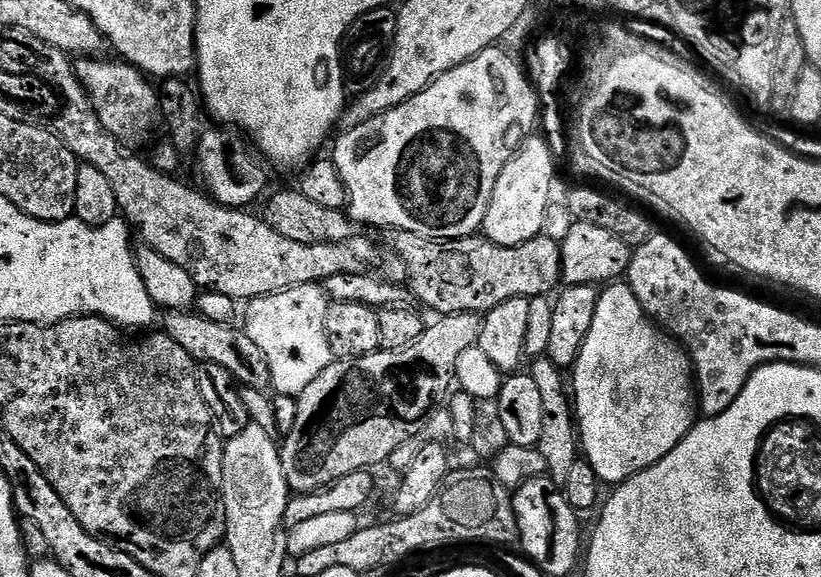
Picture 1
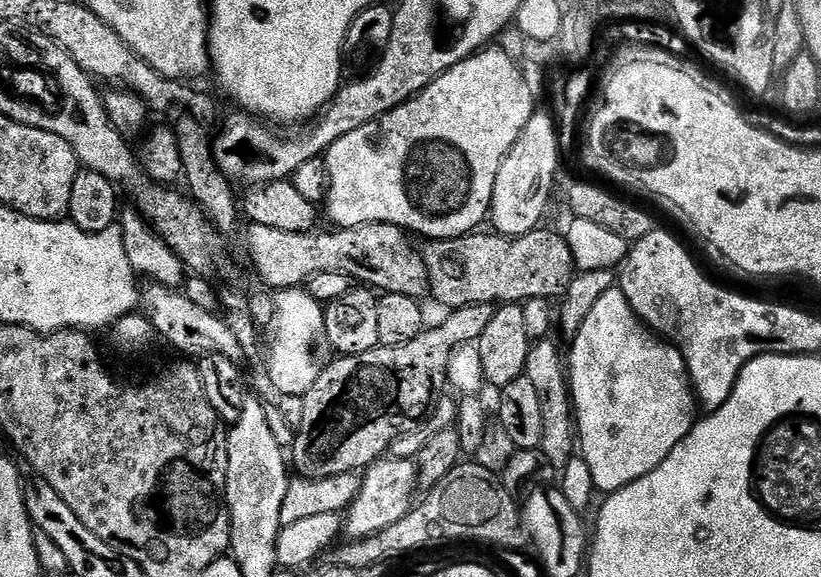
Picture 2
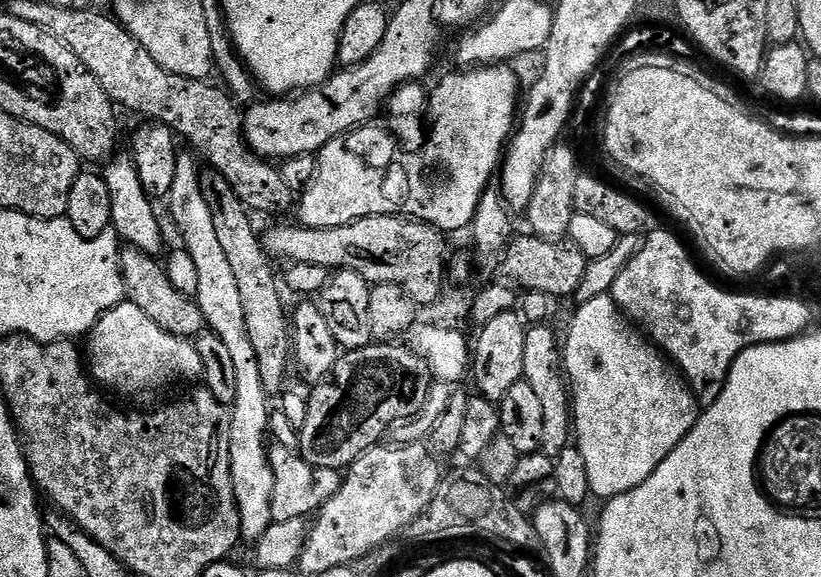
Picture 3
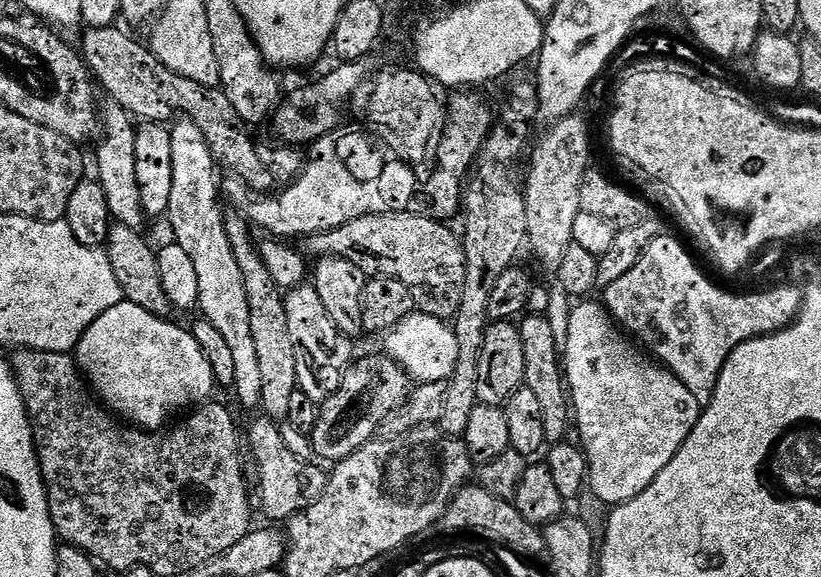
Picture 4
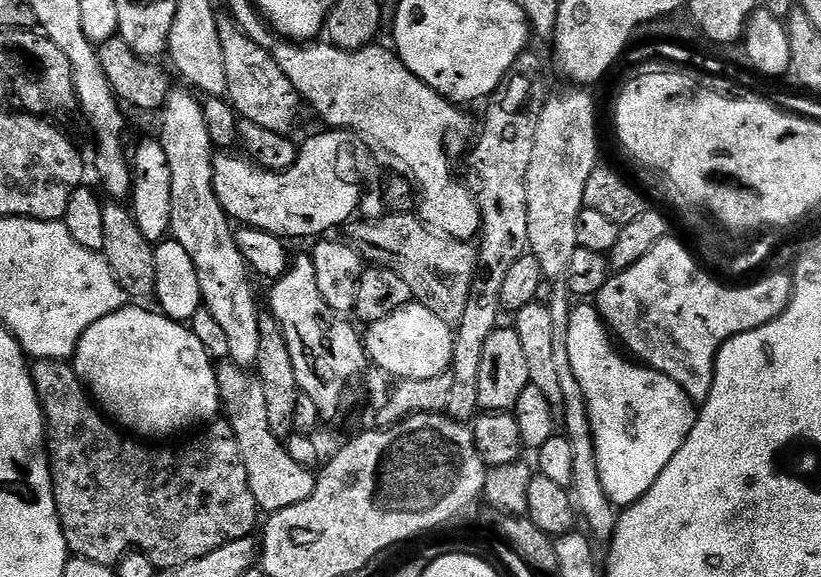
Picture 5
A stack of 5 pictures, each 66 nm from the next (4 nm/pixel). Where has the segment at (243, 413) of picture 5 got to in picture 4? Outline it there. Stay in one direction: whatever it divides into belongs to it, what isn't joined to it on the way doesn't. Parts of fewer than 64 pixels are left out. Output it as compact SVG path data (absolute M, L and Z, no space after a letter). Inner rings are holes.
M263 414L257 416L257 420L248 428L248 436L246 432L246 444L252 447L252 460L256 463L256 476L260 479L258 508L272 520L287 522L322 498L328 485L329 473L323 472L319 463L290 454L290 450L286 450L286 442L282 442L280 424Z

